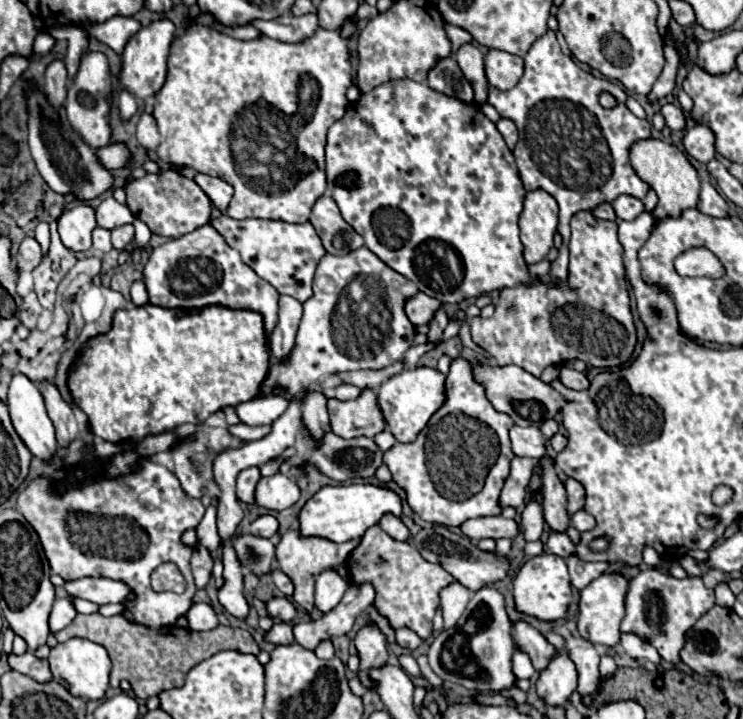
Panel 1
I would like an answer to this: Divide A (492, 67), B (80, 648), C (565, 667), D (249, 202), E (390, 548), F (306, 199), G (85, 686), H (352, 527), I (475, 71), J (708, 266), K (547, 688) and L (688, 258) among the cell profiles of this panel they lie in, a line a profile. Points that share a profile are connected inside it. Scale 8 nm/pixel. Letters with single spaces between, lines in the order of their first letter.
A
B G
C K
D F
E
H
I
J L

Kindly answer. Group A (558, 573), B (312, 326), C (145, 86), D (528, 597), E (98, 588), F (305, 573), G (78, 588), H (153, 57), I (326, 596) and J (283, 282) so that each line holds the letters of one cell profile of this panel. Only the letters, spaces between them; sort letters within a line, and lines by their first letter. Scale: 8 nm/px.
A D
B
C H
E G
F
I
J

